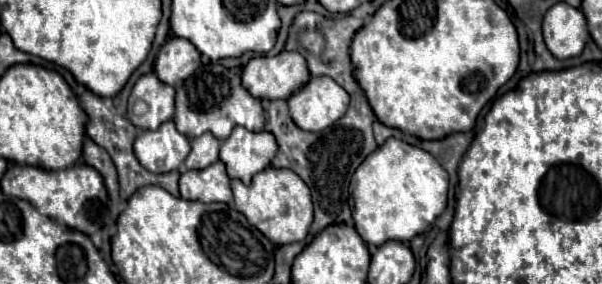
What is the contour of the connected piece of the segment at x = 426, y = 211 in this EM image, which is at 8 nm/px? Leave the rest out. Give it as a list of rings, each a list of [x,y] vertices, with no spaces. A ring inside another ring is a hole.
[[[387,139],[385,145],[375,149],[353,173],[351,177],[351,191],[355,195],[355,209],[353,209],[353,221],[357,233],[363,237],[365,243],[371,245],[383,245],[385,241],[409,241],[417,233],[423,233],[429,223],[435,221],[437,215],[443,213],[447,205],[447,185],[449,175],[447,171],[437,163],[437,159],[405,141],[399,139]]]

